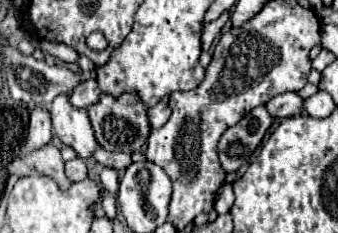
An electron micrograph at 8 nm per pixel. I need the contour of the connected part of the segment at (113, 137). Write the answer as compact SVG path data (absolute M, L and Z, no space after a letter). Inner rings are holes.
M100 94L100 100L94 106L88 106L88 116L90 116L92 128L94 128L98 146L108 152L132 154L148 140L150 124L148 124L148 116L146 116L146 106L142 104L142 100L136 94L122 94L118 98Z

